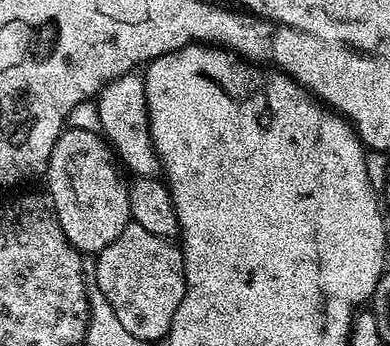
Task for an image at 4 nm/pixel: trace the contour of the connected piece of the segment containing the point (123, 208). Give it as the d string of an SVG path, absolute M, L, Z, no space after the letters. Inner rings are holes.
M83 126L65 128L50 152L46 167L46 193L52 198L62 224L62 232L81 255L99 256L132 221L128 186L120 183L114 151L95 129Z

